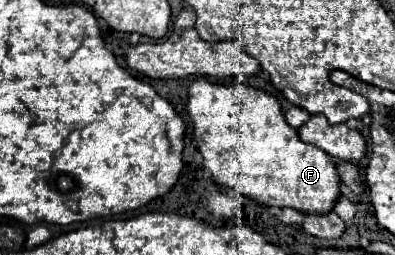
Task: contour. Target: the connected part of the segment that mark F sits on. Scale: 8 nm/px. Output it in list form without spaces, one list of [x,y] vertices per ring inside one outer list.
[[[199,77],[188,87],[186,111],[194,123],[194,139],[202,155],[202,163],[218,185],[232,187],[238,195],[252,197],[270,207],[292,207],[300,213],[332,211],[336,199],[340,197],[340,179],[334,169],[334,159],[322,149],[300,141],[298,131],[286,123],[276,97],[250,85],[220,85]]]

